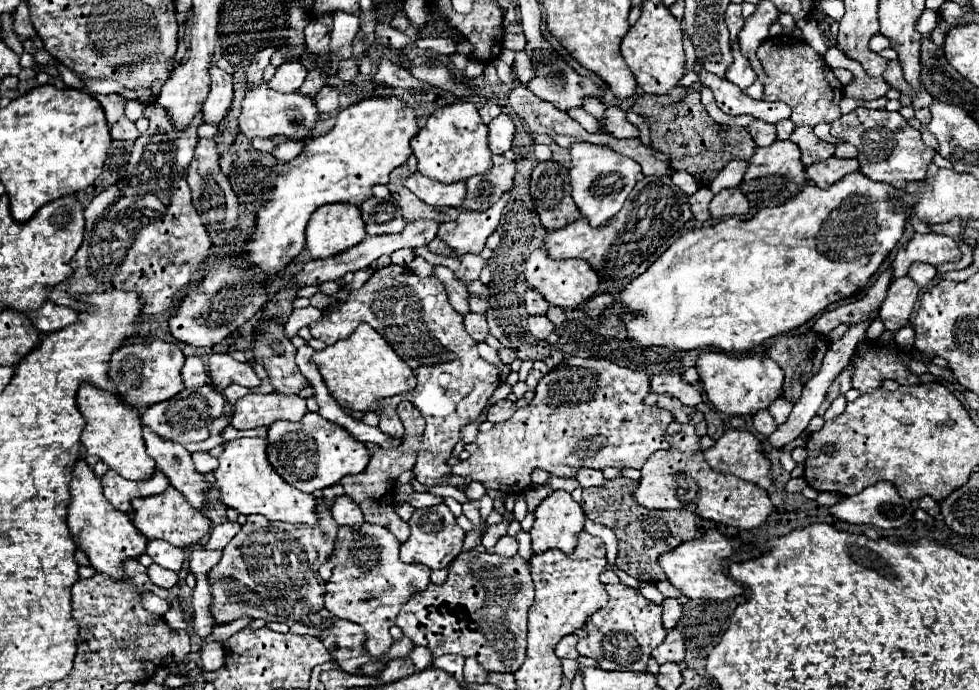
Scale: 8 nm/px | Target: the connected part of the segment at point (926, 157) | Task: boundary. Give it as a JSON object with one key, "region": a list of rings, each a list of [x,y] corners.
{"region":[[[856,108],[854,112],[840,116],[832,124],[830,134],[858,148],[858,162],[862,174],[866,174],[870,180],[886,182],[900,190],[908,182],[924,180],[926,170],[936,154],[934,148],[924,146],[918,130],[914,130],[898,112],[888,112],[888,110]]]}

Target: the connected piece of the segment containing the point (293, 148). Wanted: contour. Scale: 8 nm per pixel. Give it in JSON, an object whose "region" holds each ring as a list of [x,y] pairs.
{"region":[[[286,140],[280,144],[272,144],[272,150],[268,150],[272,156],[276,156],[282,162],[290,162],[292,158],[296,158],[300,152],[304,150],[304,142],[294,142],[294,140]]]}

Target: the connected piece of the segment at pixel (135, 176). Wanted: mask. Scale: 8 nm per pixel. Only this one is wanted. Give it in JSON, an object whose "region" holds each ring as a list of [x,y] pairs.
{"region":[[[150,104],[144,108],[144,116],[150,120],[150,126],[144,134],[140,134],[140,138],[134,142],[134,150],[132,150],[132,156],[130,156],[130,164],[126,168],[126,178],[120,180],[118,184],[106,188],[104,192],[100,192],[92,202],[90,206],[84,210],[84,216],[86,216],[86,232],[84,232],[84,242],[82,246],[78,248],[78,252],[74,254],[74,258],[70,260],[70,266],[74,268],[74,276],[68,278],[66,282],[72,286],[70,292],[78,292],[84,290],[84,292],[110,292],[112,288],[114,290],[134,290],[138,292],[138,296],[144,300],[144,308],[142,308],[142,314],[160,314],[160,312],[166,312],[170,310],[172,306],[172,298],[174,294],[180,294],[188,288],[188,284],[192,284],[192,280],[198,276],[202,276],[208,266],[206,266],[206,260],[208,260],[208,254],[210,254],[210,236],[206,234],[206,228],[202,226],[202,220],[198,218],[198,212],[194,210],[192,206],[192,200],[190,200],[190,188],[188,188],[188,182],[186,182],[186,168],[192,160],[192,154],[194,154],[194,148],[196,148],[196,142],[198,142],[198,126],[202,124],[202,112],[198,112],[194,116],[194,122],[190,122],[190,126],[186,130],[174,130],[174,122],[170,122],[170,116],[166,114],[166,110],[162,110],[162,106],[158,104]]]}

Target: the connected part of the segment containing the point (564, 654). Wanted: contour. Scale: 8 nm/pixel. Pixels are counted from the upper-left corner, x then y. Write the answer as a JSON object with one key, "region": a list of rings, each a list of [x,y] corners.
{"region":[[[570,634],[570,636],[564,636],[558,644],[556,644],[556,656],[558,658],[570,658],[570,660],[578,660],[578,650],[576,650],[576,644],[578,644],[578,636],[576,634]]]}

